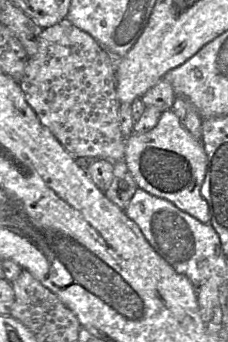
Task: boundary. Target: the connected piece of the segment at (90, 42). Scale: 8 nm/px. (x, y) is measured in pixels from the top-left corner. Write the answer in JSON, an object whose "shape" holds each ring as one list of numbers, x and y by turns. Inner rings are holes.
{"shape":[[67,18,42,30,37,53,29,58,20,87,39,121,74,158,124,160,126,139,120,130,116,63,87,32]]}

